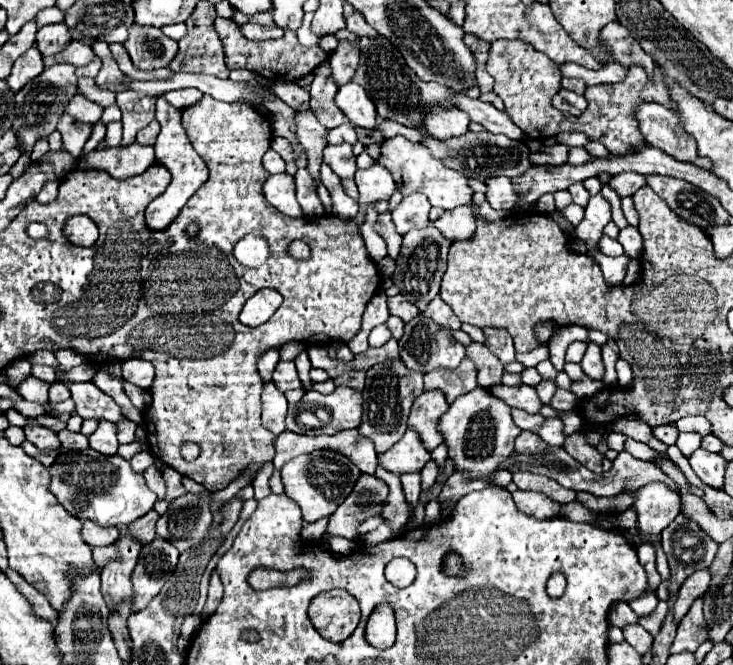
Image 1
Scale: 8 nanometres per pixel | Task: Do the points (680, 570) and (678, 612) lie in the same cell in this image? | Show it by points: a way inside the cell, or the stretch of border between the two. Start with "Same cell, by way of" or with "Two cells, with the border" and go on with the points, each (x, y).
Two cells, with the border (671, 609), (677, 598), (678, 590), (685, 582), (685, 579), (697, 571), (710, 568)

